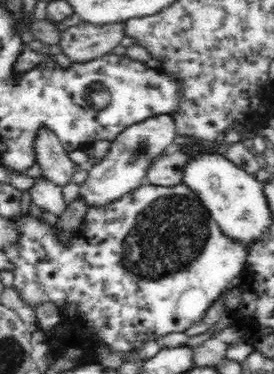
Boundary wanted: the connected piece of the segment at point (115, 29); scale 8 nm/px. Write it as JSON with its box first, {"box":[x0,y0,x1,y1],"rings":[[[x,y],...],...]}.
{"box":[60,21,123,63],"rings":[[[83,21],[75,26],[61,28],[60,50],[73,63],[88,62],[109,53],[123,39],[120,24],[92,24]]]}

